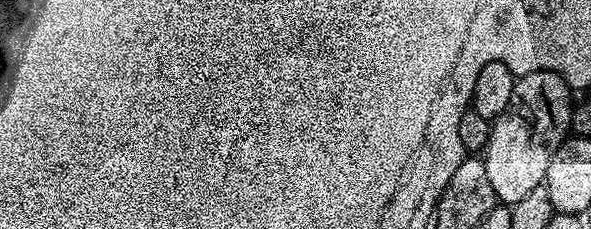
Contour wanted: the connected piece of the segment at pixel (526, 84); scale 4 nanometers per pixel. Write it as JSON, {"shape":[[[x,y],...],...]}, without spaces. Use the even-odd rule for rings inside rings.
{"shape":[[[542,70],[520,77],[501,116],[491,122],[491,135],[482,155],[496,199],[514,204],[529,196],[533,188],[544,185],[549,160],[568,137],[571,129],[573,90],[557,72]]]}

